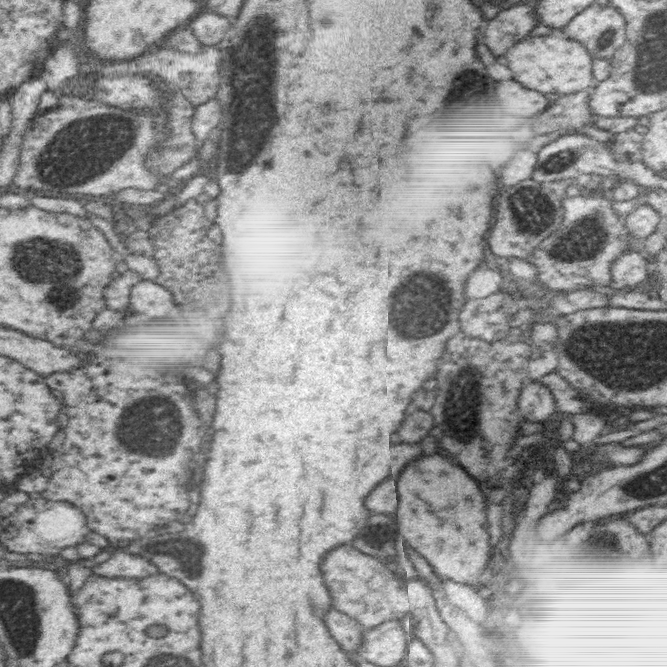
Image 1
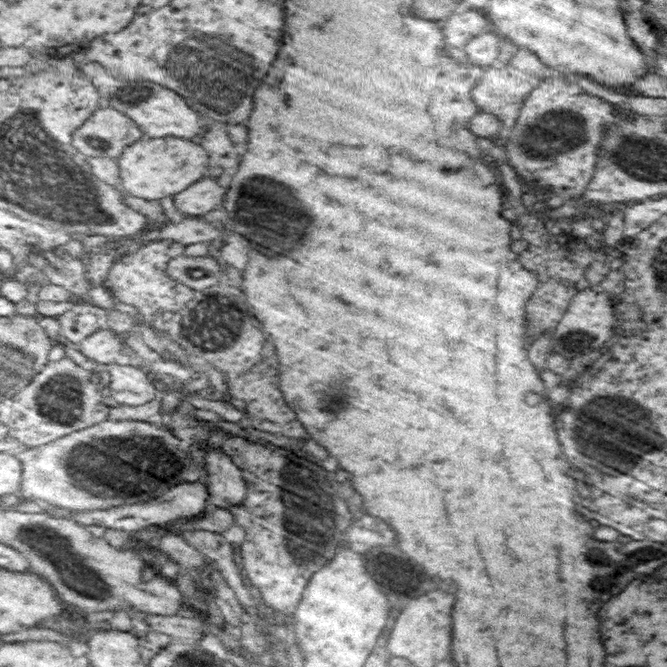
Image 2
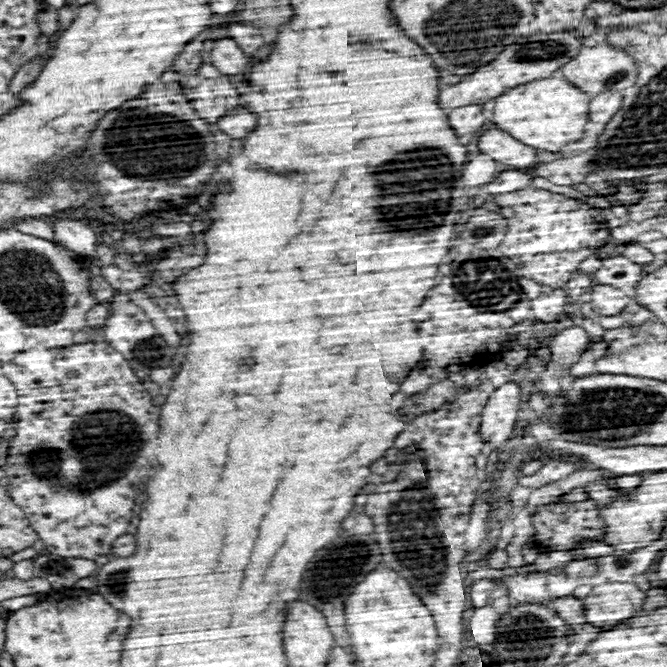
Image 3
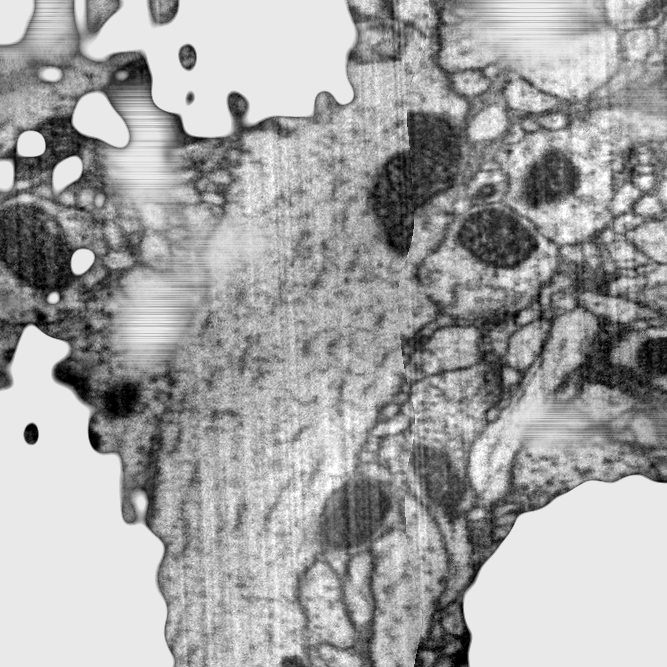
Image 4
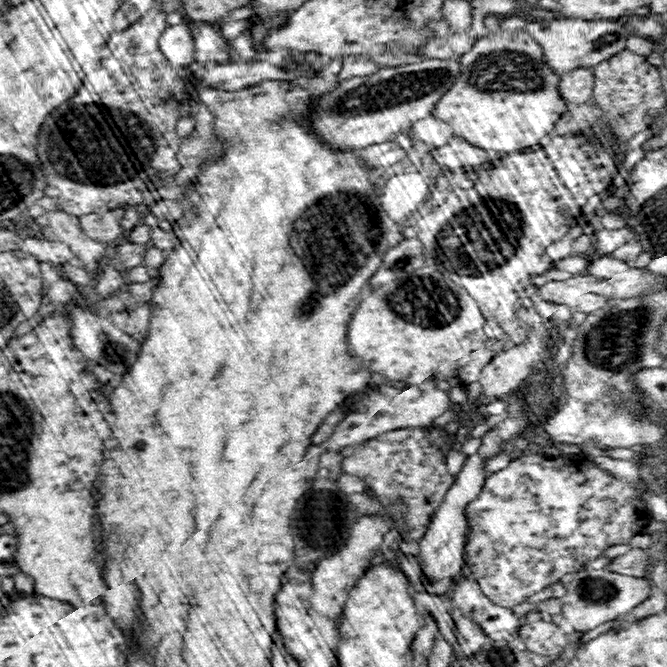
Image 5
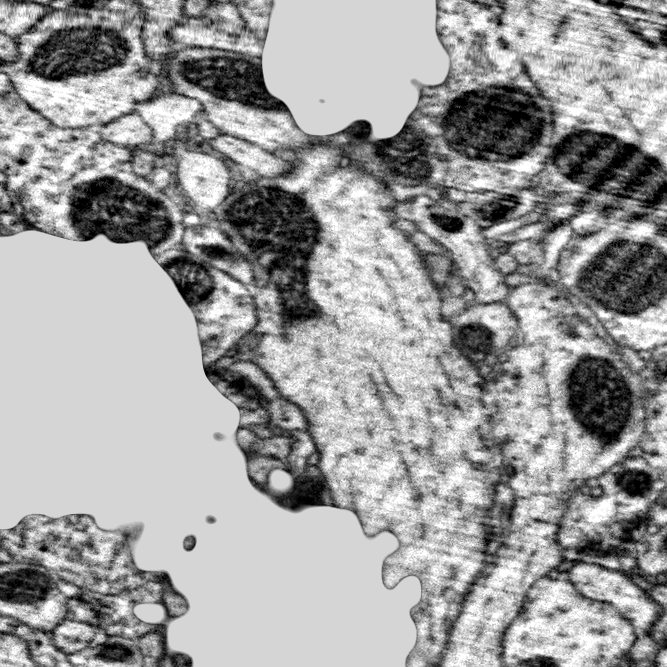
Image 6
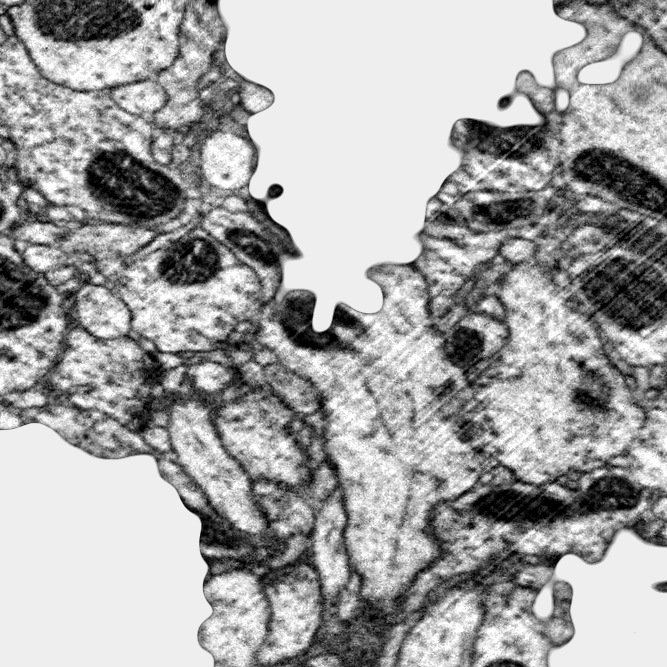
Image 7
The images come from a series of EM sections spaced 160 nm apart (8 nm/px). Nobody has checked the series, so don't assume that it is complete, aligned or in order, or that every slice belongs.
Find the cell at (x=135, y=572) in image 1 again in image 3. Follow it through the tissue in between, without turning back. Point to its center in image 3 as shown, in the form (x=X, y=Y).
(x=0, y=590)

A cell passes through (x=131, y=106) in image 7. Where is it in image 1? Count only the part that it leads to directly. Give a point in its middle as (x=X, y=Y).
(x=515, y=100)

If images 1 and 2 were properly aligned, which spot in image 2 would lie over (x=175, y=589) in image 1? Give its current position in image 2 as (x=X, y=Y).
(x=615, y=595)

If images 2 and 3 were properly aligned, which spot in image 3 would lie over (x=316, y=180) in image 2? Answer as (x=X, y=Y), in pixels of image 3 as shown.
(x=381, y=138)

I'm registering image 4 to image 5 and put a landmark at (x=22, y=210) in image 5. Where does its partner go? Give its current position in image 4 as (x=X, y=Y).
(x=92, y=173)

